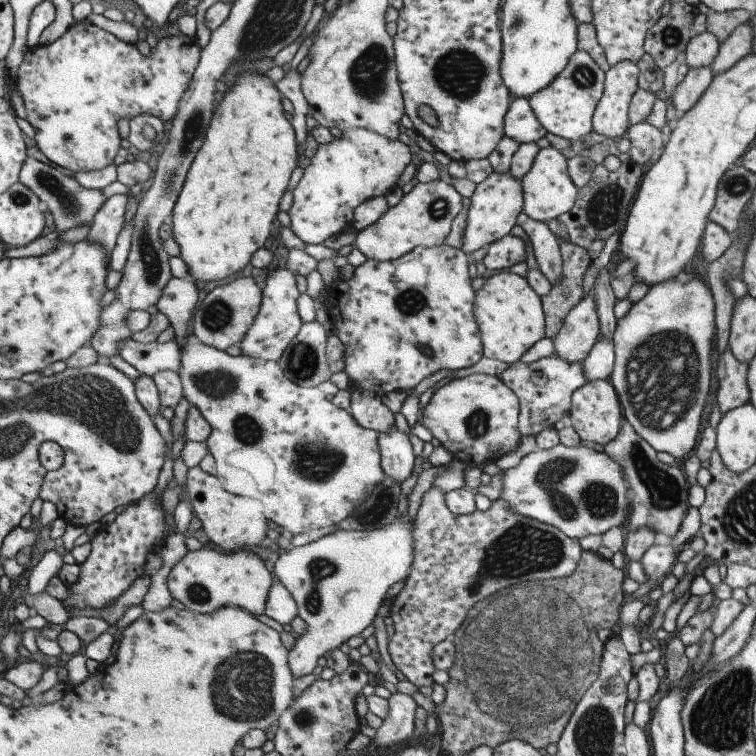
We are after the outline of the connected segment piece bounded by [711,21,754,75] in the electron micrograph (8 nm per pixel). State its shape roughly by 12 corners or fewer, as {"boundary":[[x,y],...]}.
{"boundary":[[737,26],[711,64],[713,74],[728,70],[752,52],[753,26]]}

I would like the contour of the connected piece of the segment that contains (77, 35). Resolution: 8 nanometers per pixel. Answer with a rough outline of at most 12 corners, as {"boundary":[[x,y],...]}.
{"boundary":[[75,22],[13,85],[42,154],[113,162],[118,120],[168,124],[196,37],[136,44]]}

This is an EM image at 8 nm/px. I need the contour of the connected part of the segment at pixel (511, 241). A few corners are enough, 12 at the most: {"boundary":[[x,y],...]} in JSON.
{"boundary":[[512,233],[490,245],[482,262],[508,270],[526,258],[526,244]]}

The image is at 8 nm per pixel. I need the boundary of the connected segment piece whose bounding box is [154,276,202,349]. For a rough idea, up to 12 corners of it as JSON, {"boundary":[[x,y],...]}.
{"boundary":[[171,276],[154,305],[180,349],[202,298],[194,280]]}

